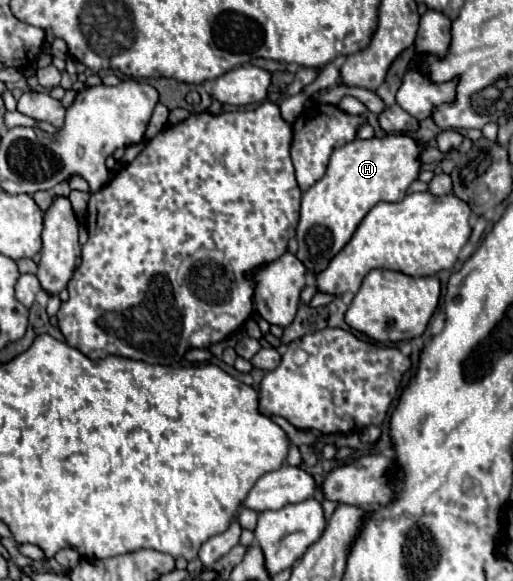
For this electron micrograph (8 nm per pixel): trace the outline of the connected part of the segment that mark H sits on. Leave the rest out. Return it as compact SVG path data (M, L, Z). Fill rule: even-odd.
M392 133L386 137L354 139L332 153L326 175L302 195L300 223L296 229L300 247L296 257L306 265L308 279L322 271L350 241L358 223L376 203L396 203L404 199L410 183L418 179L422 151L424 145L418 139L406 133Z

